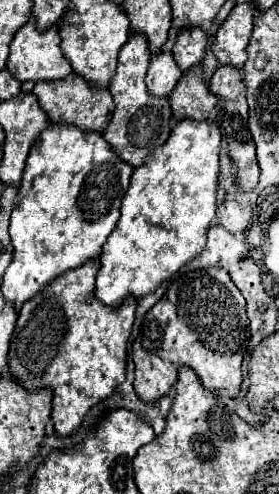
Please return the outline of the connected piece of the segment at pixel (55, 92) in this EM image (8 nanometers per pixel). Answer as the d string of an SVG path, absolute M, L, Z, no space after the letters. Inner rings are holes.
M74 72L60 82L38 82L34 86L34 96L40 102L40 108L48 114L50 124L70 124L86 132L104 132L114 112L112 94L106 88L96 90L92 84L88 84Z

